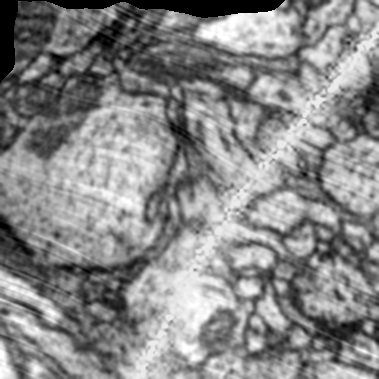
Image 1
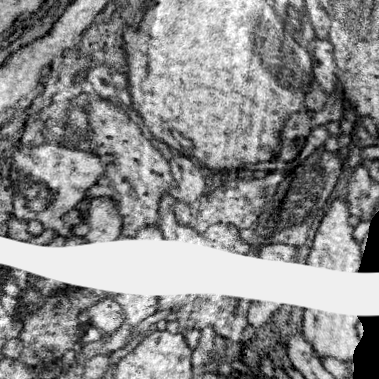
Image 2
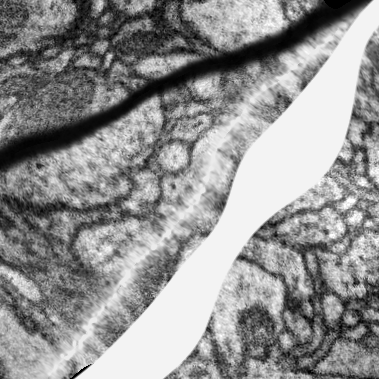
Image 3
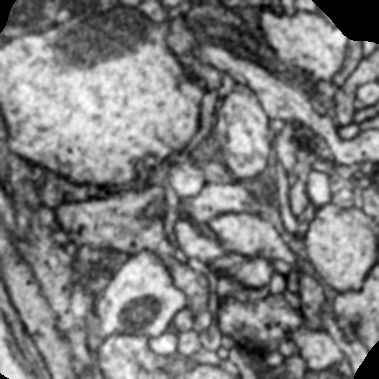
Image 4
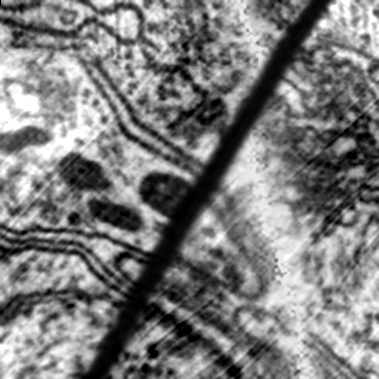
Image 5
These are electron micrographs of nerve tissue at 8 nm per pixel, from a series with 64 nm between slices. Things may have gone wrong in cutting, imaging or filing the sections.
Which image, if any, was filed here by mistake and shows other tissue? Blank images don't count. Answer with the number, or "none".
5

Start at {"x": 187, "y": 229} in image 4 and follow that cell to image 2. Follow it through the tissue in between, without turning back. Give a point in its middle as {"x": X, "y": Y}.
{"x": 105, "y": 228}

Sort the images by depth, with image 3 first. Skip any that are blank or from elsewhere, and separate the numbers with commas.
3, 4, 1, 2

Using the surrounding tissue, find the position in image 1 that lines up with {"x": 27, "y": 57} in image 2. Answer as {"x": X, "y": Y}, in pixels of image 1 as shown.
{"x": 92, "y": 364}

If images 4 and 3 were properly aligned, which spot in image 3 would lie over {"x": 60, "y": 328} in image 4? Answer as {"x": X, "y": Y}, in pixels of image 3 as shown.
{"x": 195, "y": 368}

